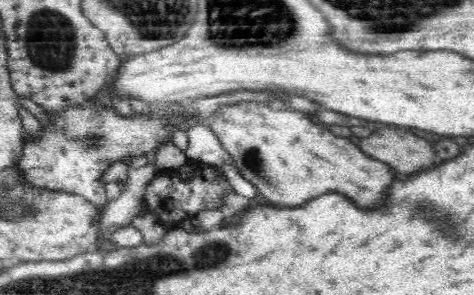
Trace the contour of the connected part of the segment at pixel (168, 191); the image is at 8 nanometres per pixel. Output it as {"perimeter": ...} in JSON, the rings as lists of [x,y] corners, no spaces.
{"perimeter":[[[203,162],[192,163],[190,178],[181,178],[177,170],[160,170],[159,174],[150,179],[146,186],[143,211],[155,214],[164,228],[187,225],[193,214],[203,210],[222,208],[221,200],[225,194],[233,192],[227,180],[221,174],[217,174],[216,166]]]}

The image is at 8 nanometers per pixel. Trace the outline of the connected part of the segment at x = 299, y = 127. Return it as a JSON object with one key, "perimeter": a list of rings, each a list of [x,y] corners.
{"perimeter":[[[239,101],[214,112],[208,125],[224,150],[232,157],[239,173],[258,188],[257,194],[262,194],[270,204],[278,208],[298,208],[296,204],[304,204],[317,196],[337,192],[363,211],[384,210],[392,202],[392,184],[404,182],[408,178],[394,172],[389,164],[366,154],[347,138],[334,136],[323,124],[313,119],[313,116],[300,111],[279,111],[268,108],[261,102]]]}

